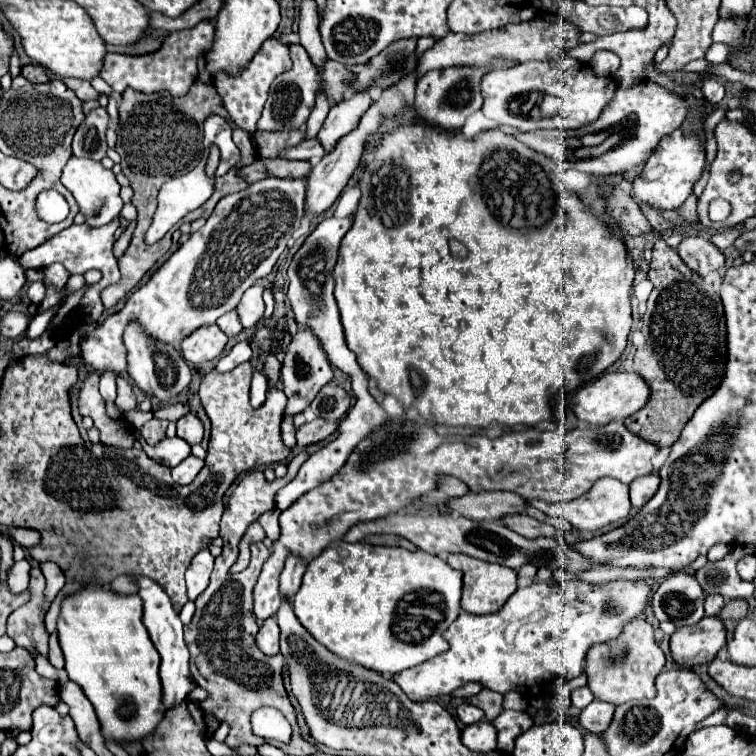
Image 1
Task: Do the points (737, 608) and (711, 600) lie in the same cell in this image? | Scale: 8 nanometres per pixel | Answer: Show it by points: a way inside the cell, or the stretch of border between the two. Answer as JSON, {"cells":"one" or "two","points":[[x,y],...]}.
{"cells":"two","points":[[718,616],[720,614],[720,611],[722,611],[722,609],[724,608],[725,602]]}

